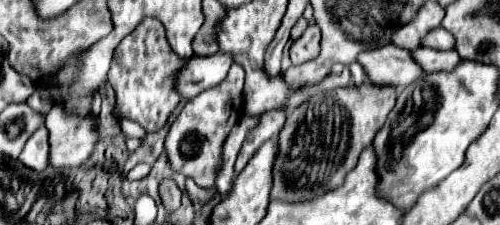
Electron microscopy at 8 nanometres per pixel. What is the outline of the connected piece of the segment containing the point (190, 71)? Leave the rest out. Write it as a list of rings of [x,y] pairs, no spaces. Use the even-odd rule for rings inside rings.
[[[215,53],[211,57],[193,57],[177,75],[177,91],[183,99],[193,99],[201,91],[219,85],[229,67],[233,65],[233,55]]]

